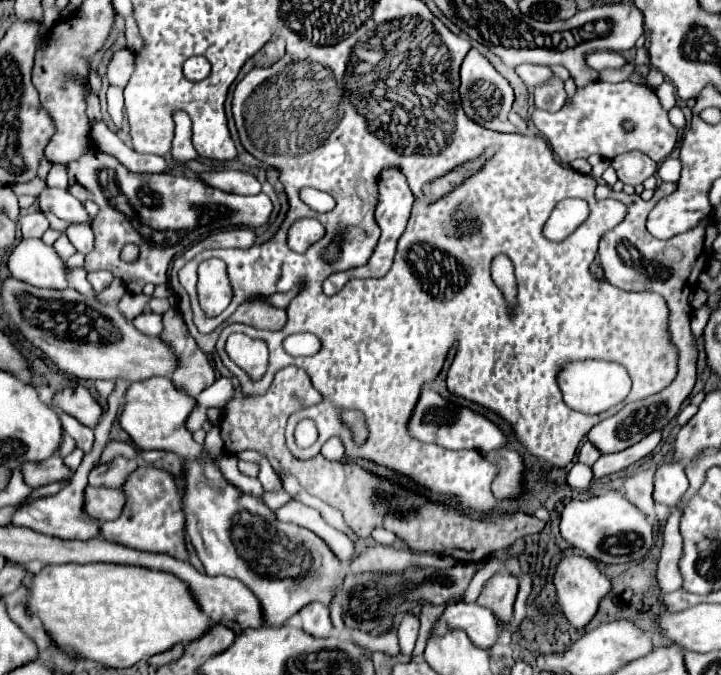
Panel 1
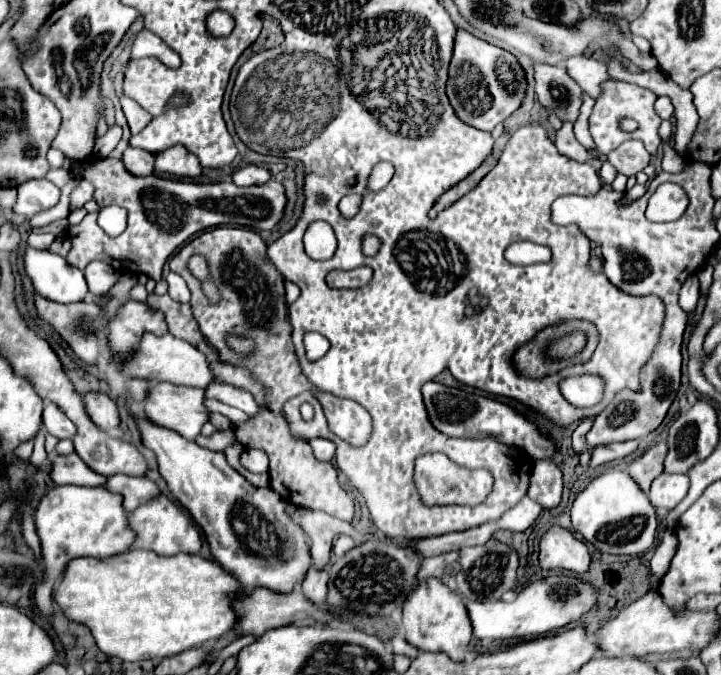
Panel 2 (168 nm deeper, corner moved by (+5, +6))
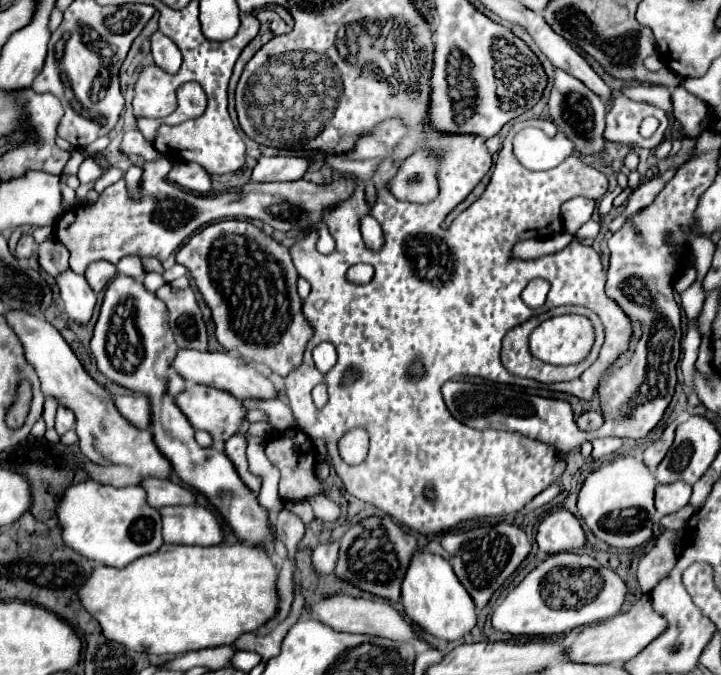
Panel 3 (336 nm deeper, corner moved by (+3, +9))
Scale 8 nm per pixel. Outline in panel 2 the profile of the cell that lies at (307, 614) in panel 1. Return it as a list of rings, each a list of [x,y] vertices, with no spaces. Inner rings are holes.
[[[310,566],[310,570],[306,572],[306,580],[302,582],[302,590],[308,596],[310,602],[322,606],[326,604],[326,594],[328,594],[328,568],[324,570],[316,570],[314,566]]]

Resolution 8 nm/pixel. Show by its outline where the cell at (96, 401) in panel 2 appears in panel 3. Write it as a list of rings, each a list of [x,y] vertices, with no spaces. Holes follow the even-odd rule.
[[[126,395],[114,397],[114,405],[118,413],[130,421],[138,429],[146,429],[150,425],[150,403],[144,395]]]

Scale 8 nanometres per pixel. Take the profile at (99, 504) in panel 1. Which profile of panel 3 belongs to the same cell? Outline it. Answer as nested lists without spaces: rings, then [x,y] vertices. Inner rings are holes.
[[[146,477],[142,479],[140,487],[146,491],[146,501],[152,507],[164,507],[164,505],[178,505],[178,503],[194,503],[194,493],[178,483],[172,483],[168,479],[156,479]]]

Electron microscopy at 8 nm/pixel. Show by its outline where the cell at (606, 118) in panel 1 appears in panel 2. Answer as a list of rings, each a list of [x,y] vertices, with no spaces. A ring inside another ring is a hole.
[[[608,80],[602,84],[604,86],[604,94],[596,100],[594,104],[594,110],[592,110],[592,116],[590,116],[590,134],[594,138],[594,144],[596,148],[602,152],[602,154],[608,154],[612,150],[616,150],[622,142],[626,140],[642,140],[646,150],[650,154],[656,154],[658,146],[662,144],[660,136],[658,136],[658,126],[660,126],[660,116],[654,112],[654,102],[656,102],[656,94],[646,90],[646,88],[640,88],[636,84],[628,84],[628,82],[620,82],[620,80]],[[622,118],[632,118],[638,122],[638,130],[636,132],[626,132],[620,128],[620,120]]]

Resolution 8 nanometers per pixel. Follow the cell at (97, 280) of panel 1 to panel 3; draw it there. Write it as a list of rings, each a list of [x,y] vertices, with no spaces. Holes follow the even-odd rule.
[[[94,261],[94,263],[86,269],[86,273],[84,273],[88,285],[90,285],[96,293],[100,293],[100,291],[114,279],[114,275],[116,275],[116,265],[108,263],[108,261]]]

